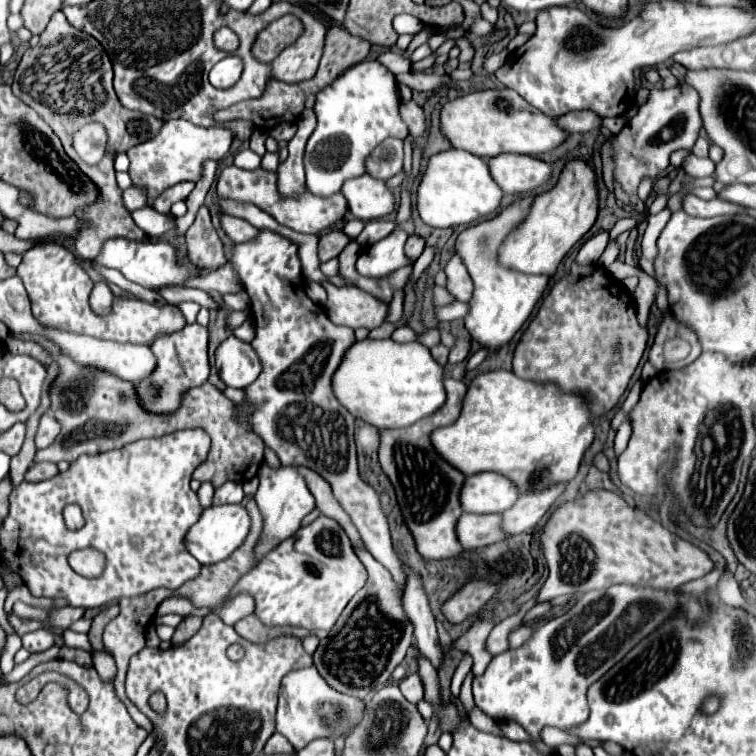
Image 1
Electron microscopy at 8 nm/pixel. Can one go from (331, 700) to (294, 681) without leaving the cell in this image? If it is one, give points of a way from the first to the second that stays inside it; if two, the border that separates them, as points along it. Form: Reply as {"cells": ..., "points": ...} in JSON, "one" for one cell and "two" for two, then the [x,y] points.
{"cells":"one","points":[[312,688]]}

